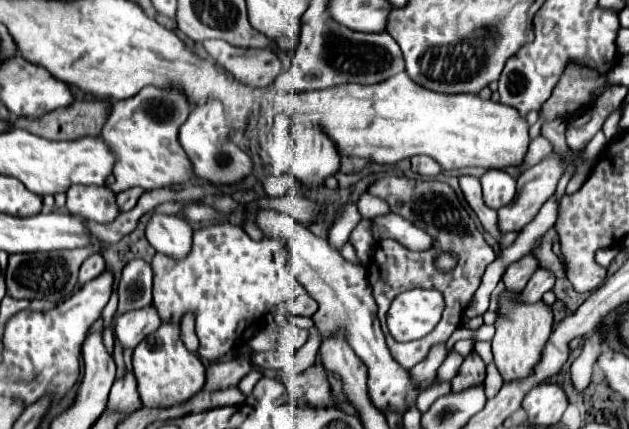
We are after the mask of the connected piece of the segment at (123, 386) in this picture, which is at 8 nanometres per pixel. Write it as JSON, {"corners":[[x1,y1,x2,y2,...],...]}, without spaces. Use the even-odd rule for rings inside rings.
{"corners":[[127,372,123,378,115,380,107,400,107,410,137,410,137,408,141,408,137,380,131,372]]}

